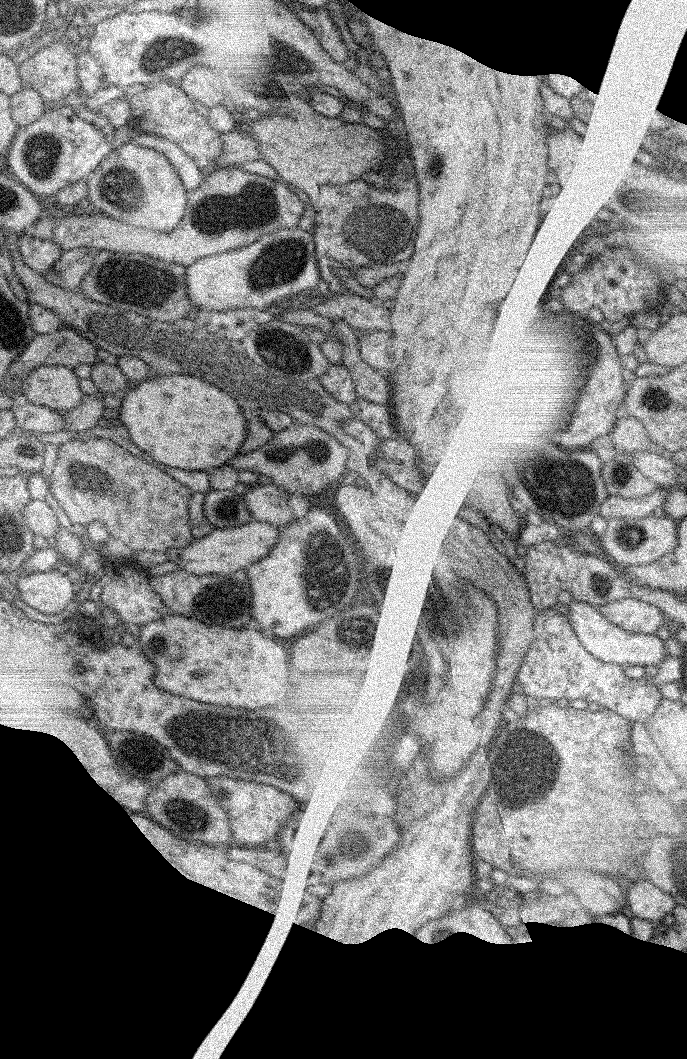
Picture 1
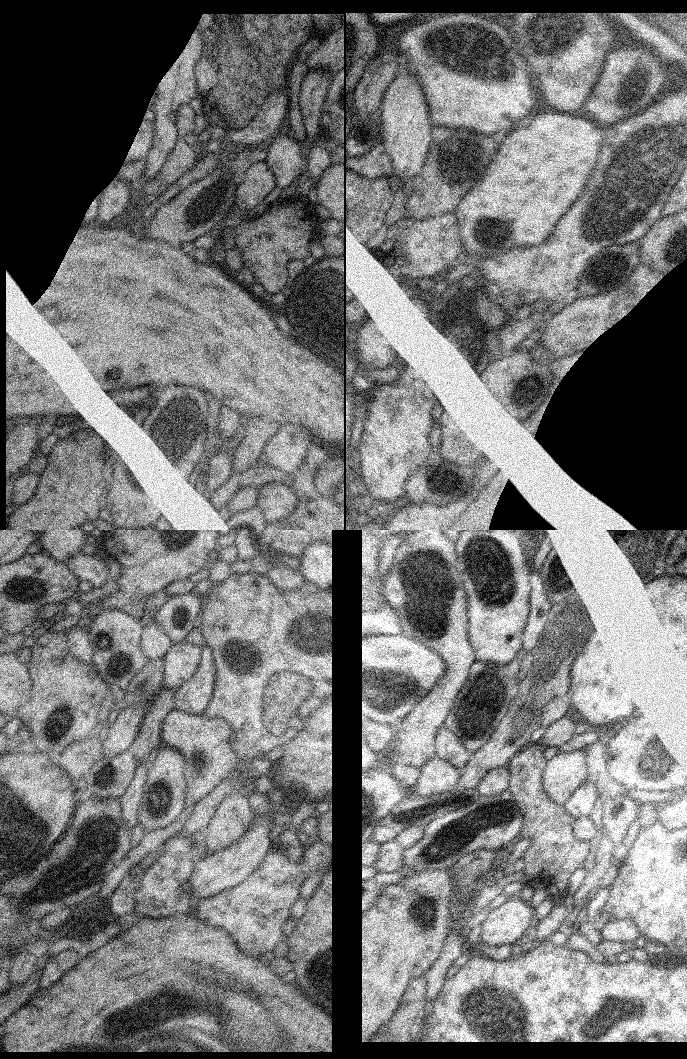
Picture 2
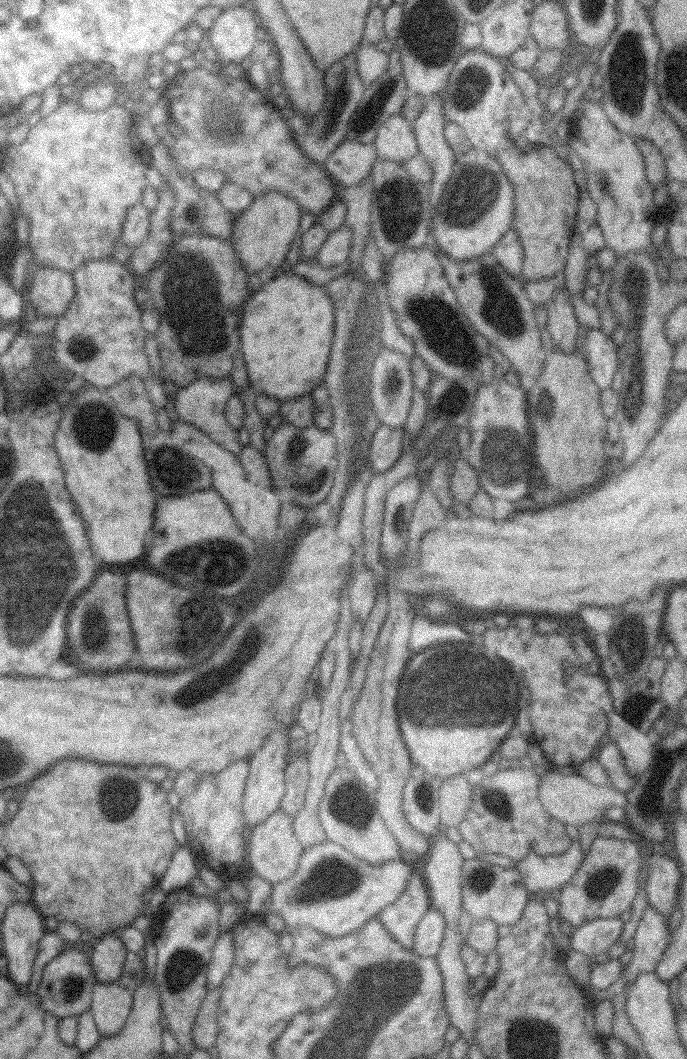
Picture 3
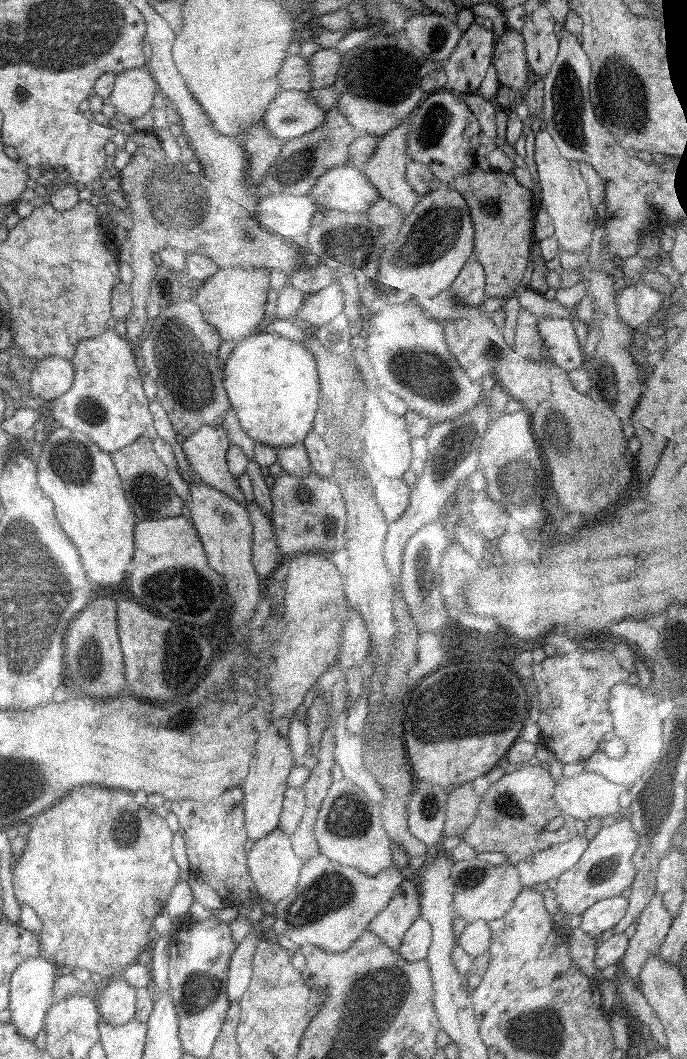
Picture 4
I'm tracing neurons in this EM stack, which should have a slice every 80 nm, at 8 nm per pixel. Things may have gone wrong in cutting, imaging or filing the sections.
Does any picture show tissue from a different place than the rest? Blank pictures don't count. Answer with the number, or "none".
none

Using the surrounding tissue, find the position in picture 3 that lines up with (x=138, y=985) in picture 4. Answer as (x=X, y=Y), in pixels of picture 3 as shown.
(x=130, y=951)

